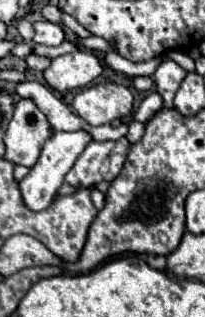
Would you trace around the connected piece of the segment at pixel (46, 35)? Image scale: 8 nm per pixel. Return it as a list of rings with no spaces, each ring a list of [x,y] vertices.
[[[40,20],[34,24],[36,36],[34,42],[38,44],[46,44],[46,46],[60,46],[64,42],[64,32],[58,24],[52,24],[48,20]]]

